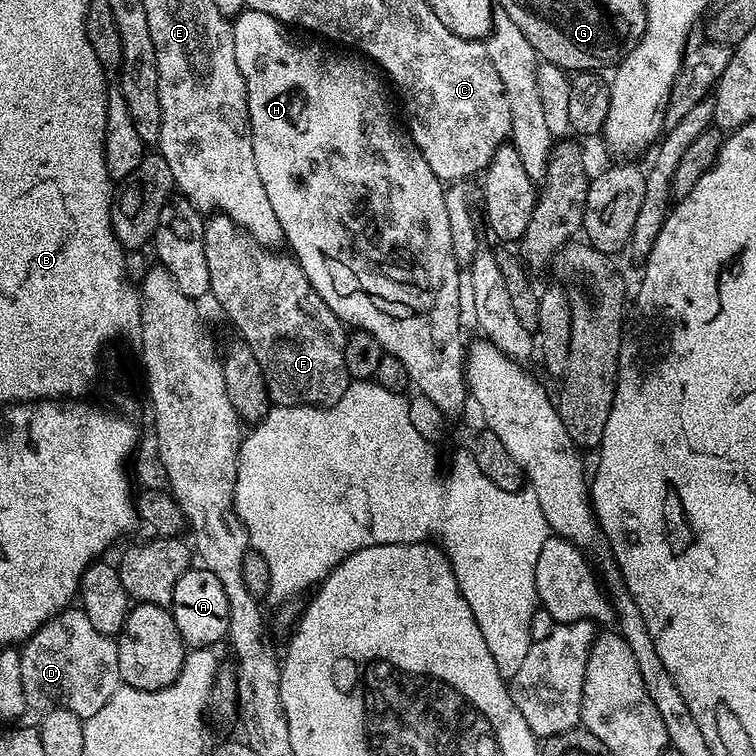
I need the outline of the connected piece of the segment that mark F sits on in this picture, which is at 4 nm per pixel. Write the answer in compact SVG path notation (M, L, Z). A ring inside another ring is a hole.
M212 214L204 222L206 267L210 270L210 296L220 303L228 320L237 328L239 339L245 340L262 366L269 401L281 408L305 404L307 408L326 408L336 404L346 394L350 383L346 370L345 351L349 333L343 320L337 318L330 306L306 278L299 263L291 255L279 256L279 251L257 244L246 232L240 231L228 216Z

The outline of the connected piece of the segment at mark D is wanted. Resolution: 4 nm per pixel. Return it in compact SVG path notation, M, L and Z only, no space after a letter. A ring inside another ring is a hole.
M69 606L47 620L29 640L23 641L19 653L24 703L31 711L33 708L38 712L37 714L44 714L54 708L68 708L82 721L86 721L98 714L98 710L102 710L106 702L110 702L110 694L114 694L114 690L118 690L122 683L118 670L116 640L106 634L98 634L98 630L94 630L90 623L90 618L86 618L86 614L76 606Z

